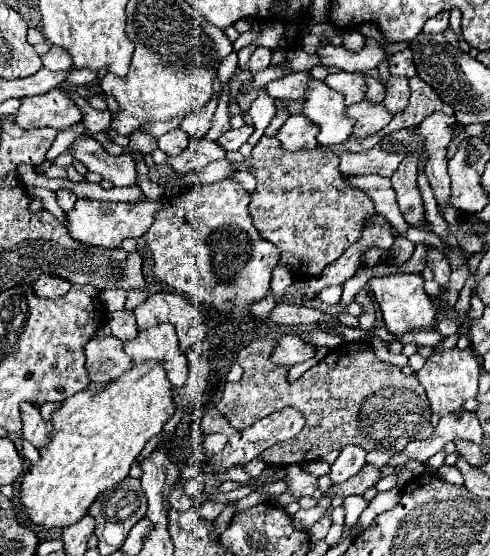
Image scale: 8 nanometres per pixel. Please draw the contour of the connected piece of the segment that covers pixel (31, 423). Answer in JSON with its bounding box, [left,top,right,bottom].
[21,402,51,446]

